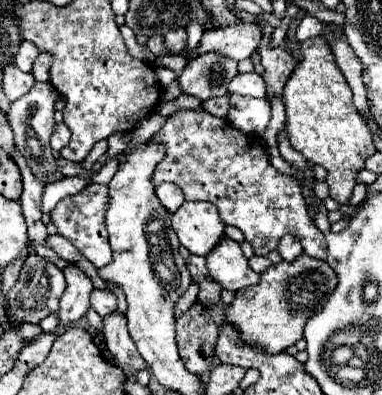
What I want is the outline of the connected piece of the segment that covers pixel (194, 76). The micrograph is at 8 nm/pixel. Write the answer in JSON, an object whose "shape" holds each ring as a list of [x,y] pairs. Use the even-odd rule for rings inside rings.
{"shape":[[[205,53],[191,59],[179,75],[179,87],[185,95],[193,95],[201,101],[227,93],[227,85],[237,73],[237,63],[217,55]]]}

